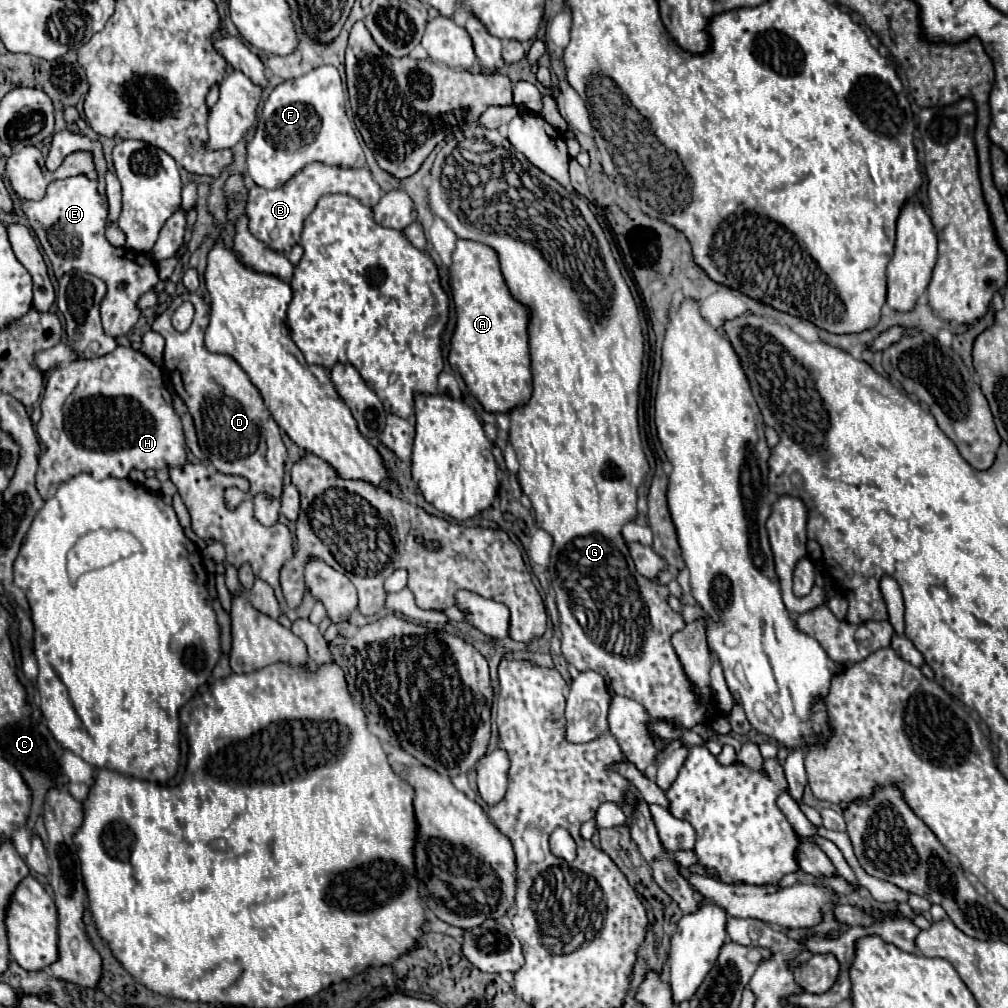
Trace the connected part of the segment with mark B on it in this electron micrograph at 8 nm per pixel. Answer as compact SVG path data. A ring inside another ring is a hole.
M314 162L306 166L300 174L288 180L282 188L266 190L256 184L248 188L246 216L250 234L268 244L270 248L278 248L278 252L290 252L294 244L300 242L304 220L316 208L316 202L326 194L348 194L360 200L364 206L374 206L380 200L380 186L374 182L368 168L346 168L346 166L326 166L322 162Z

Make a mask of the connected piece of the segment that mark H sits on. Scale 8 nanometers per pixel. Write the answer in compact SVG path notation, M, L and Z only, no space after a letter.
M118 346L106 356L76 360L68 366L54 368L46 378L46 392L42 396L40 410L42 418L36 424L36 432L44 442L46 450L40 458L36 488L44 500L52 498L62 482L70 480L80 472L88 472L96 480L108 476L128 478L128 472L132 468L162 470L186 464L182 422L172 408L170 394L166 392L162 382L162 372L148 356L138 350Z

